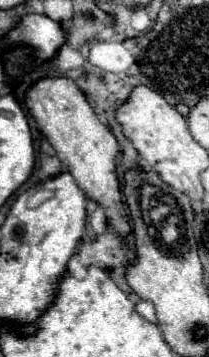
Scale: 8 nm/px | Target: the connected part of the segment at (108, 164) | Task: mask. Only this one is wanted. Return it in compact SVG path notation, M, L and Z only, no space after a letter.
M41 78L31 84L25 92L25 106L29 108L31 116L37 120L39 130L45 134L49 144L55 148L59 160L63 162L65 170L69 170L77 182L77 186L93 200L97 200L109 220L109 224L119 234L129 234L129 218L127 208L121 202L119 180L115 176L115 158L119 156L119 146L111 130L99 120L95 110L87 104L83 92L77 84L67 78Z

